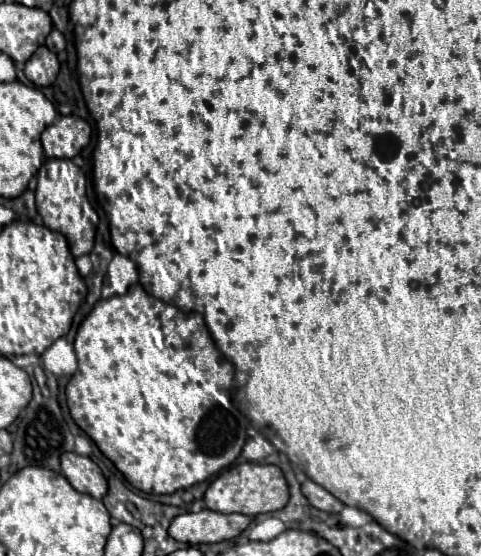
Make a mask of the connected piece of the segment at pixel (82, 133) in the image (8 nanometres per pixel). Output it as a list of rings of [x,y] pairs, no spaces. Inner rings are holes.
[[[61,116],[41,134],[47,158],[73,158],[91,138],[91,126],[79,116]]]

